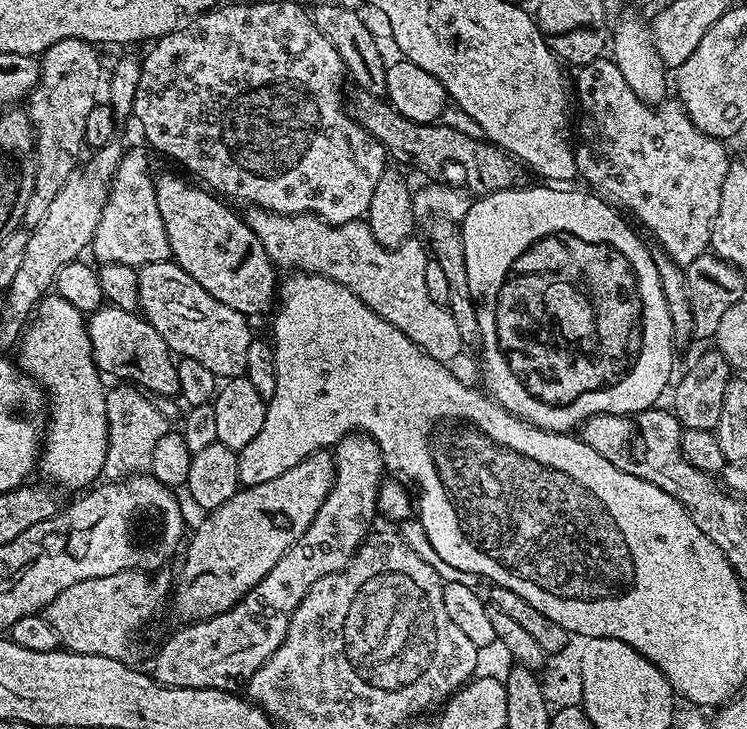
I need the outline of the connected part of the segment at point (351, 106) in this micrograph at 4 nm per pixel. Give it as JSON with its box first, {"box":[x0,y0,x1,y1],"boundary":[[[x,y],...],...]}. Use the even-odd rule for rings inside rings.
{"box":[346,90,522,198],"boundary":[[[359,90],[353,91],[353,96],[350,95],[347,97],[346,100],[346,111],[352,119],[357,120],[365,130],[367,130],[376,141],[381,144],[384,149],[387,151],[389,157],[393,161],[401,160],[404,164],[413,164],[414,167],[417,168],[420,172],[425,172],[426,175],[432,176],[428,177],[431,178],[433,181],[436,182],[443,182],[445,185],[453,185],[453,186],[463,186],[473,197],[479,198],[481,196],[488,196],[491,192],[501,192],[502,190],[506,190],[507,188],[515,188],[517,187],[518,181],[516,180],[520,176],[520,171],[522,171],[521,165],[510,155],[509,152],[504,152],[499,148],[497,144],[490,144],[487,140],[483,138],[477,138],[475,140],[472,136],[467,136],[464,132],[459,132],[456,128],[451,128],[450,125],[444,124],[445,122],[437,122],[434,124],[415,124],[414,122],[410,122],[410,118],[406,118],[402,114],[398,114],[396,109],[392,107],[391,104],[385,102],[379,96],[371,96],[370,94],[366,94],[365,92],[361,92]]]}

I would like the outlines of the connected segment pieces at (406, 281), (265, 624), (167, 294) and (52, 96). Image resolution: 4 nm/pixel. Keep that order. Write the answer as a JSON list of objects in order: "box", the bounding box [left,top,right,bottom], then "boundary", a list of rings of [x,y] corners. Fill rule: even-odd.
[{"box":[247,207,462,364],"boundary":[[[249,207],[247,212],[250,230],[258,236],[277,269],[310,272],[338,282],[362,298],[374,314],[402,330],[410,342],[417,344],[439,364],[448,364],[459,354],[462,341],[458,325],[447,307],[434,303],[426,290],[426,266],[430,256],[425,245],[421,241],[419,244],[419,239],[413,238],[400,248],[383,248],[363,219],[333,226],[311,214],[283,216],[253,207]]]},{"box":[154,432,386,692],"boundary":[[[349,432],[335,441],[334,459],[336,473],[332,489],[306,534],[286,550],[278,566],[229,612],[180,626],[184,628],[178,629],[156,656],[154,679],[157,684],[173,688],[213,688],[223,692],[243,689],[270,654],[282,646],[290,618],[302,598],[306,598],[310,586],[347,566],[366,539],[364,528],[371,526],[372,519],[377,519],[376,498],[386,469],[380,448],[363,432]]]},{"box":[138,259,254,378],"boundary":[[[171,259],[145,264],[138,271],[139,311],[162,334],[177,357],[202,362],[217,378],[245,375],[246,354],[254,343],[249,317],[208,294]]]},{"box":[23,38,101,230],"boundary":[[[66,38],[42,53],[38,63],[40,77],[26,97],[26,111],[36,131],[36,177],[30,202],[26,202],[23,227],[31,230],[46,218],[58,190],[66,186],[66,178],[81,163],[80,151],[85,151],[86,118],[98,103],[96,91],[101,91],[100,56],[85,40]]]}]

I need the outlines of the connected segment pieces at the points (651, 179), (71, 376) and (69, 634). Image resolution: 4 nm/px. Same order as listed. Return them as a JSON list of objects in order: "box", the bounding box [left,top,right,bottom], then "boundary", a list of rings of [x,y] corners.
[{"box":[574,58,730,266],"boundary":[[[611,58],[585,64],[577,72],[580,73],[576,80],[574,76],[574,96],[578,108],[580,104],[580,116],[578,112],[578,139],[574,151],[579,179],[584,179],[589,189],[615,202],[625,213],[633,212],[675,264],[687,266],[705,255],[712,242],[714,218],[718,214],[718,202],[722,202],[722,182],[726,182],[730,163],[724,149],[727,148],[725,141],[700,132],[685,114],[679,99],[669,98],[655,106],[642,102],[642,98],[626,86],[622,70],[618,70],[616,61]]]},{"box":[18,296,108,490],"boundary":[[[45,296],[18,341],[19,352],[20,369],[44,389],[50,409],[39,467],[64,488],[84,490],[95,485],[101,479],[108,446],[106,384],[100,381],[102,373],[92,357],[85,313],[70,306],[66,298]]]},{"box":[42,572,166,660],"boundary":[[[119,572],[102,578],[90,578],[86,582],[74,582],[74,586],[62,590],[62,594],[58,594],[58,598],[48,604],[42,615],[67,651],[124,660],[136,640],[136,635],[155,618],[160,603],[166,600],[166,592],[164,596],[156,578],[147,572]]]}]

